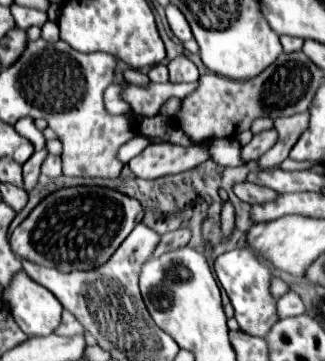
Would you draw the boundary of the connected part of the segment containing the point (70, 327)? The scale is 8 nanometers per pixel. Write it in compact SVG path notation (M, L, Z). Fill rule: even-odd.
M68 310L62 312L62 324L58 326L56 334L60 336L74 336L74 334L82 334L84 326L80 326L80 322L76 320L76 316L72 316Z

